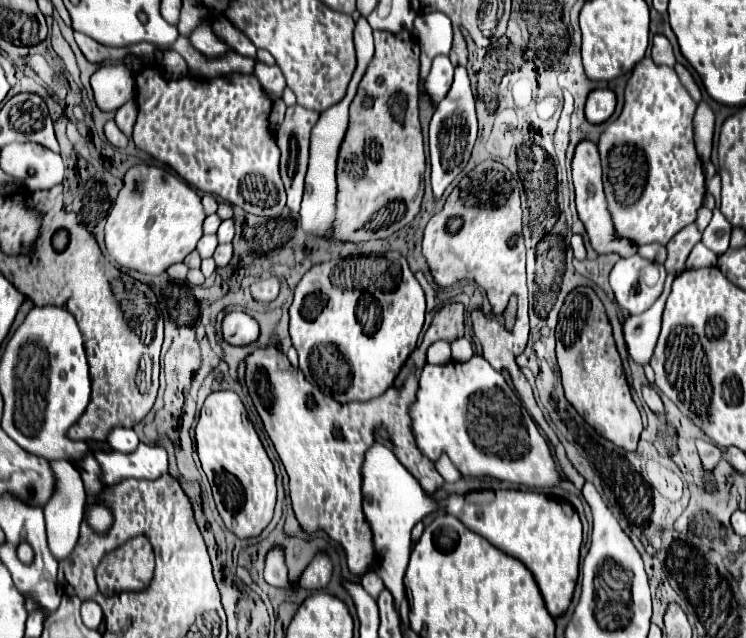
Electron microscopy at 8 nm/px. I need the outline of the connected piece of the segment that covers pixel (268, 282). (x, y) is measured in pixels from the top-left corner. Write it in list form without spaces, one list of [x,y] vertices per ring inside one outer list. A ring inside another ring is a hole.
[[[270,276],[270,278],[264,278],[264,280],[258,280],[250,286],[250,292],[252,292],[252,298],[256,302],[272,302],[276,296],[278,296],[278,290],[280,290],[280,282],[278,278]]]

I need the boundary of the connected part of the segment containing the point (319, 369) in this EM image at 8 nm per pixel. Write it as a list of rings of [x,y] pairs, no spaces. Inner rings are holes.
[[[398,252],[360,254],[316,264],[298,282],[290,306],[290,336],[300,356],[300,370],[316,388],[338,402],[376,398],[392,386],[402,364],[416,348],[424,312],[424,290],[410,272],[406,258]]]

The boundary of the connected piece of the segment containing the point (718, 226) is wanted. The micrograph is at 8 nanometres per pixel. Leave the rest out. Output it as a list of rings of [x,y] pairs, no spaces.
[[[714,208],[712,220],[706,226],[706,230],[702,232],[702,244],[706,248],[710,248],[714,254],[724,254],[728,250],[728,242],[730,242],[730,222],[722,216],[719,208]]]

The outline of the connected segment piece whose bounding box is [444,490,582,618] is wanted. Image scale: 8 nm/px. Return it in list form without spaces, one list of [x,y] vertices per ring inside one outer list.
[[[522,490],[480,492],[480,502],[466,500],[466,494],[450,494],[444,500],[448,514],[456,516],[466,528],[484,536],[508,556],[518,558],[534,574],[548,612],[556,618],[564,614],[572,602],[582,544],[582,522],[568,502],[556,502],[546,494]]]

